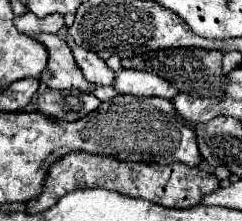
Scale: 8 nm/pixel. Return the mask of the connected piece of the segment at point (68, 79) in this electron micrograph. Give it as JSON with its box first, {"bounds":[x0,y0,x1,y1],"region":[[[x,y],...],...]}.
{"bounds":[31,33,96,92],"region":[[[47,33],[31,37],[43,43],[48,50],[48,66],[40,76],[42,82],[46,82],[50,88],[80,88],[84,92],[92,92],[96,88],[76,68],[72,50],[68,48],[68,44],[62,38]]]}

